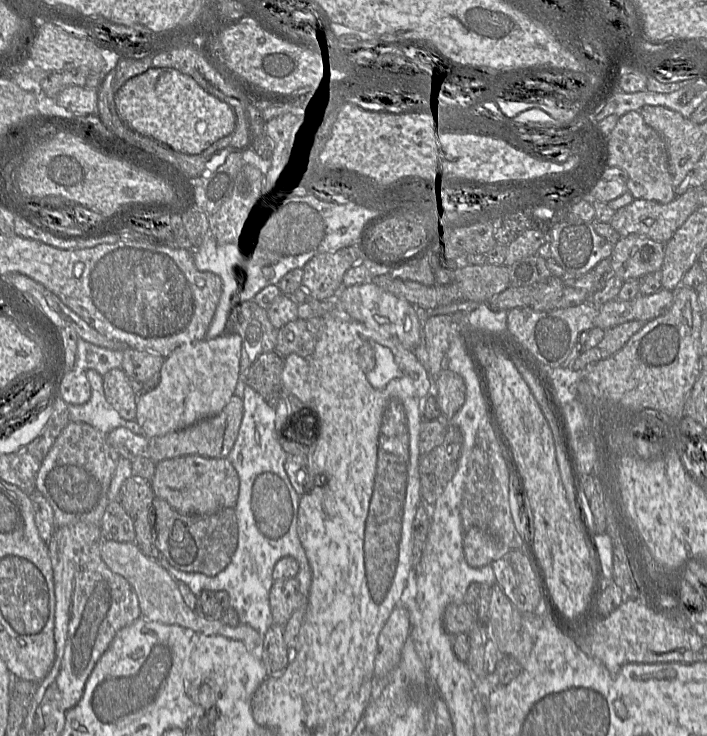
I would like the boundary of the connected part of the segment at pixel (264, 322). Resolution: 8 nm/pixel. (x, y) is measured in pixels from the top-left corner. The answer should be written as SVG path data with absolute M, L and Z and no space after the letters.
M255 300L242 302L229 312L223 334L238 334L242 338L240 375L245 377L247 369L259 355L275 350L278 330L271 324L267 308L258 305Z

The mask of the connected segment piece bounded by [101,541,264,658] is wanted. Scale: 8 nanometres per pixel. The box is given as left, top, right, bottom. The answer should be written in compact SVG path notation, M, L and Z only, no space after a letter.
M102 541L101 556L109 569L125 578L135 590L141 610L140 617L162 624L181 626L204 635L221 635L240 641L260 658L264 636L249 625L239 623L237 626L231 626L219 618L206 618L192 611L178 589L178 582L155 559L147 557L134 542Z

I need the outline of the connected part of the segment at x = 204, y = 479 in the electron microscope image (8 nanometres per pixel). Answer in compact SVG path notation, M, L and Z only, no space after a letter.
M187 455L156 464L150 485L155 497L165 500L184 515L209 515L225 508L234 508L239 494L237 471L227 458Z

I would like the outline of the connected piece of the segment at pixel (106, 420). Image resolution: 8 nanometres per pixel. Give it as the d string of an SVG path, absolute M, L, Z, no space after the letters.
M94 369L86 371L91 384L91 398L83 405L68 404L70 422L83 422L96 428L98 431L108 434L110 426L125 425L127 429L136 435L144 435L142 427L138 427L137 421L127 421L107 401L103 375Z

